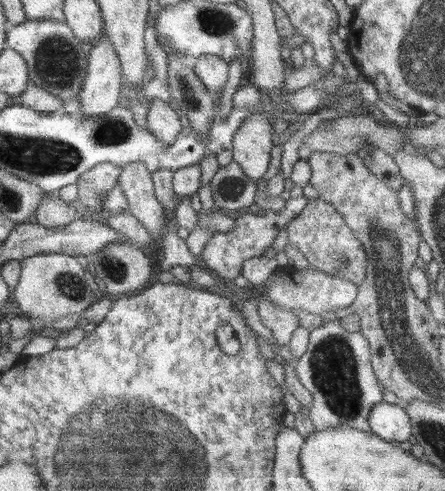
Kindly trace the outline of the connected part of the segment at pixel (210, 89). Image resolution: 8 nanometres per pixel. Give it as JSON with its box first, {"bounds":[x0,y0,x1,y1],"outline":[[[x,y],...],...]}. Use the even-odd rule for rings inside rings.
{"bounds":[192,54,228,95],"outline":[[[203,54],[192,66],[209,95],[220,94],[228,80],[228,63],[219,56]]]}

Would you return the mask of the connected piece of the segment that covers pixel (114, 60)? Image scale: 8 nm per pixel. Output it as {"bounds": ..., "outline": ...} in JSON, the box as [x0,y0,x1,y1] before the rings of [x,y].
{"bounds":[76,34,122,118],"outline":[[[103,34],[90,47],[90,50],[87,50],[87,53],[87,74],[76,100],[80,103],[81,113],[88,118],[97,118],[119,106],[120,96],[122,96],[122,67],[112,43]]]}

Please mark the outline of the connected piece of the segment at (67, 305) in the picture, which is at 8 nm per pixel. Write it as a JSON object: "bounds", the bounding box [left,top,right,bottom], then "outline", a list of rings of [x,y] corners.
{"bounds":[11,253,97,322],"outline":[[[42,253],[21,260],[21,275],[12,290],[11,302],[29,318],[53,322],[86,310],[97,294],[86,282],[87,272],[68,254]]]}

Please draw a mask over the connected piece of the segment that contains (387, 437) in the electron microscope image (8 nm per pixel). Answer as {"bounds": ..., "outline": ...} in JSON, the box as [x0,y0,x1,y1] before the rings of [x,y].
{"bounds":[368,402,412,443],"outline":[[[380,402],[368,415],[372,433],[381,440],[402,443],[412,438],[412,423],[400,403]]]}

